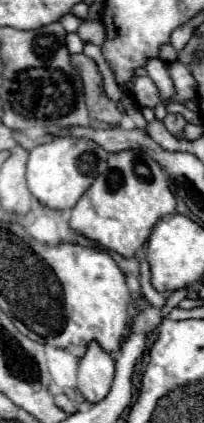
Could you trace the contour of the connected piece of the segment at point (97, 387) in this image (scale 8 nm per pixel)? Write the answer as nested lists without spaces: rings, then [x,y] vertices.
[[[95,341],[87,345],[87,353],[79,361],[77,389],[91,403],[99,403],[111,389],[115,375],[115,359]]]

